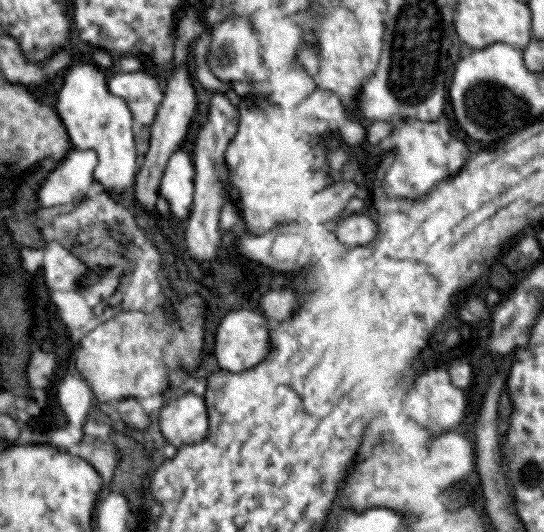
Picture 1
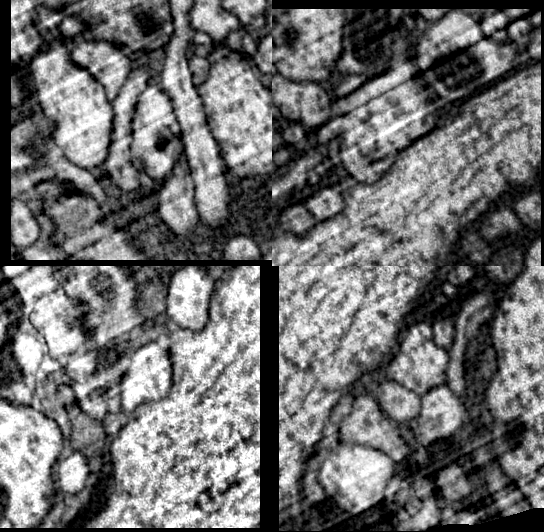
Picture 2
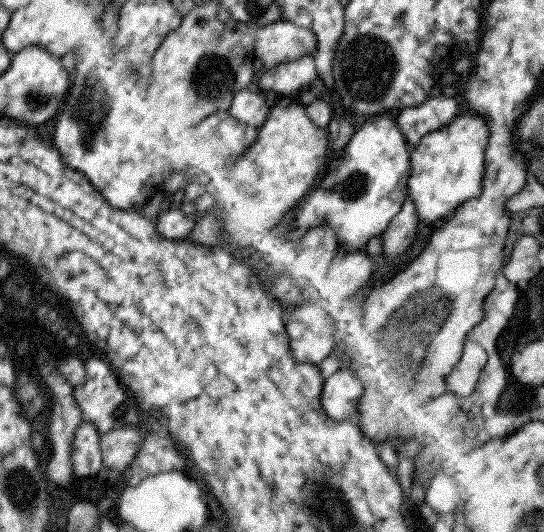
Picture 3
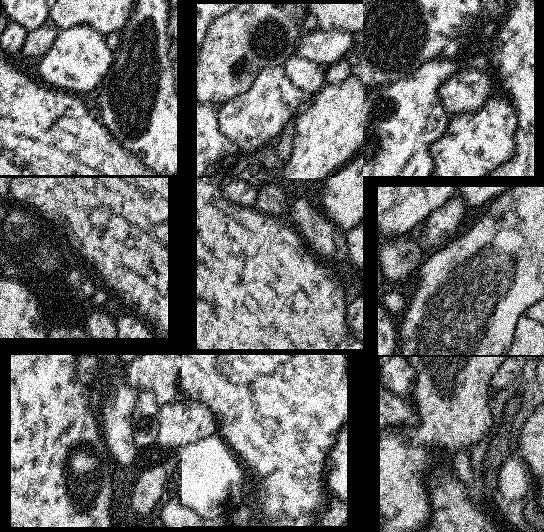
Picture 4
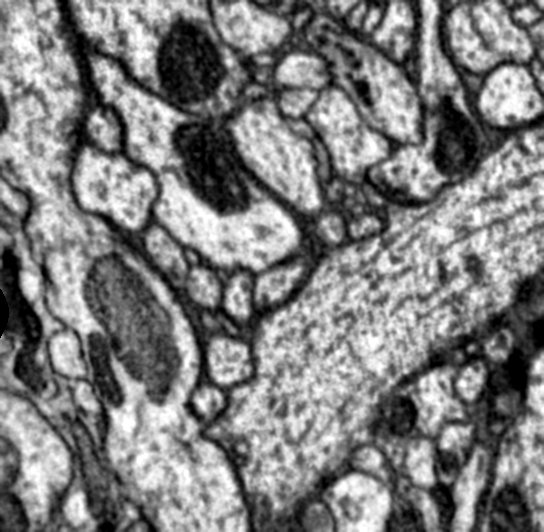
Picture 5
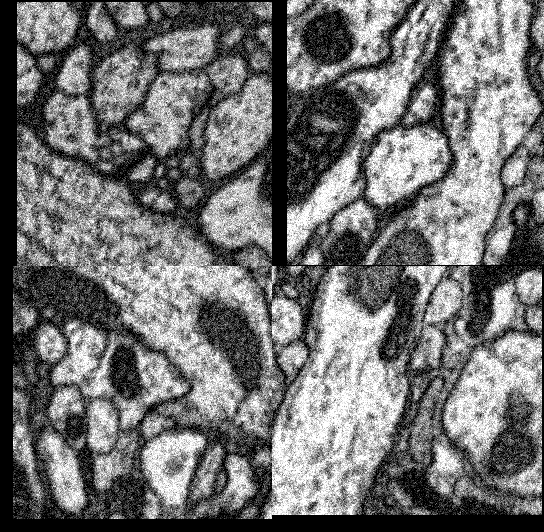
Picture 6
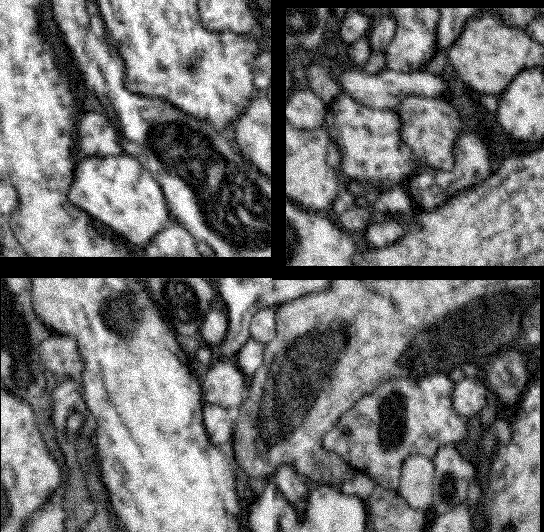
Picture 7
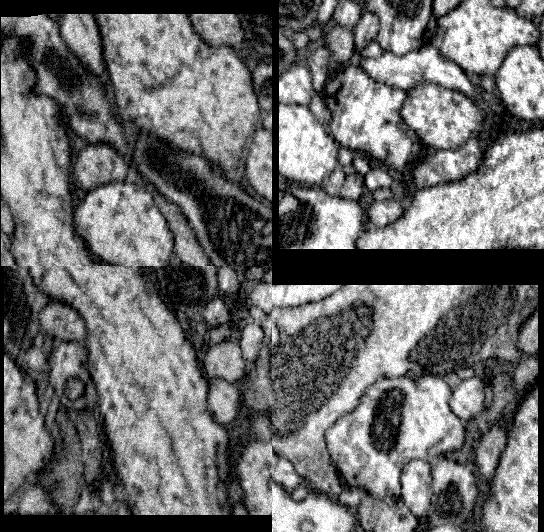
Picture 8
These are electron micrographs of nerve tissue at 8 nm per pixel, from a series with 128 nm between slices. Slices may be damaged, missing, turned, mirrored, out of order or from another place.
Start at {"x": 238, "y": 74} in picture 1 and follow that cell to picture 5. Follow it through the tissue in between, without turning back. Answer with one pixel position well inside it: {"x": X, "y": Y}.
{"x": 295, "y": 70}

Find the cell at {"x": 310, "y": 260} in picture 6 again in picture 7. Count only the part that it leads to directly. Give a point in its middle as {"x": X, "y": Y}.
{"x": 216, "y": 326}

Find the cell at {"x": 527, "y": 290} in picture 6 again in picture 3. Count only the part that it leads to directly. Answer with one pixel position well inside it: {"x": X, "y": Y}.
{"x": 536, "y": 362}

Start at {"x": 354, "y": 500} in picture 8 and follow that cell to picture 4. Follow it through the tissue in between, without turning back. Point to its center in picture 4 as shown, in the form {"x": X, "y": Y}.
{"x": 195, "y": 421}

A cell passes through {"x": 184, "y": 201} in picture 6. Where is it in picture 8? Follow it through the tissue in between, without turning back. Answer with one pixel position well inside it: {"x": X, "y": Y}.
{"x": 354, "y": 189}

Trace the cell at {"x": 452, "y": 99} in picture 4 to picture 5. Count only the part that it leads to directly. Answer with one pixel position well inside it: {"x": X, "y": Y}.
{"x": 104, "y": 127}

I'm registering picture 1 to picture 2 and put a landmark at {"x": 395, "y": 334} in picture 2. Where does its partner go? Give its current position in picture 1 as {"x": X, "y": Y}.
{"x": 411, "y": 374}

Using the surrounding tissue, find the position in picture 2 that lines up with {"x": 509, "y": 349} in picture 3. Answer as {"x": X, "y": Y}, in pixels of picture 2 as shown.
{"x": 1, "y": 311}

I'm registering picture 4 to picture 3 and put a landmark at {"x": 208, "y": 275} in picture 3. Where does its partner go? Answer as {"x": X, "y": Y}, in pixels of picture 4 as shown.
{"x": 273, "y": 248}

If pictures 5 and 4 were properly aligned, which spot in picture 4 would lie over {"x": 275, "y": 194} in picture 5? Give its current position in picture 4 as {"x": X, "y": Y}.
{"x": 327, "y": 169}

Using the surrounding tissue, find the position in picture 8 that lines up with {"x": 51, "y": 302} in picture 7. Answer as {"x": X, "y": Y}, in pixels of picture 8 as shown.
{"x": 54, "y": 272}

